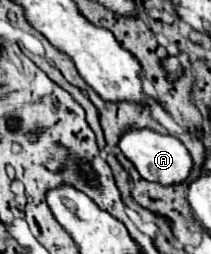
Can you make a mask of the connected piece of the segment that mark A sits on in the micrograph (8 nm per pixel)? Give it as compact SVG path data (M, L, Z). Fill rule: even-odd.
M136 127L126 129L120 135L118 147L124 153L124 157L128 161L132 161L132 165L136 167L136 171L144 179L148 179L148 181L156 181L156 183L162 183L162 185L182 183L188 177L190 169L192 169L190 153L182 145L182 141L178 141L172 135L160 135L160 133L156 133L156 131L148 129L148 127L144 127L144 129L136 129Z

